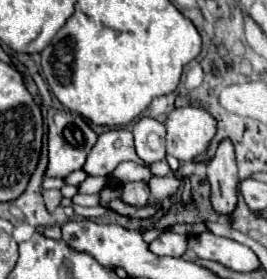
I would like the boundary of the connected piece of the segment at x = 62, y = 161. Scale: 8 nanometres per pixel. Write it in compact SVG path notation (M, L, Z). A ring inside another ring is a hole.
M52 109L48 115L48 167L44 175L66 177L82 169L96 139L98 135L78 113Z

